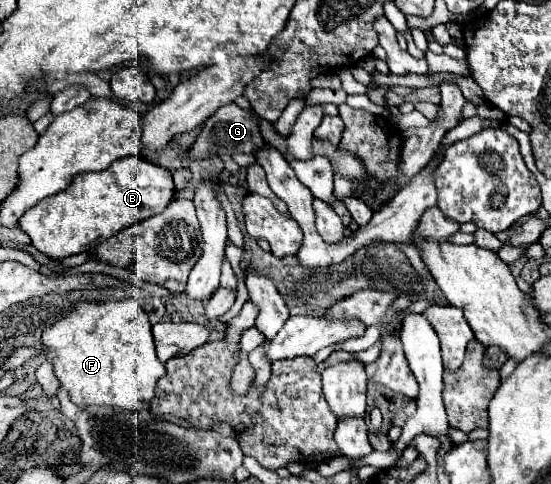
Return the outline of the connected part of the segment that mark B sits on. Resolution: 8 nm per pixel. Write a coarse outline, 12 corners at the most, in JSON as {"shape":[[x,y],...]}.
{"shape":[[139,155],[23,213],[53,259],[91,251],[173,199],[167,169]]}

